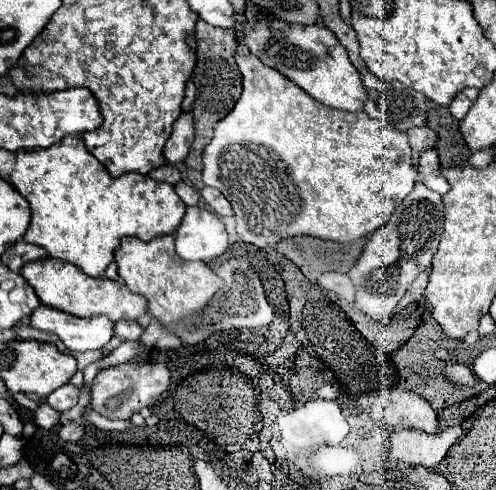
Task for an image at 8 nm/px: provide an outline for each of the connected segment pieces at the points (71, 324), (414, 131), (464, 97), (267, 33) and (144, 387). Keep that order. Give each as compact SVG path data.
M38 306L30 314L30 326L48 334L56 334L68 350L98 350L114 336L114 322L106 316L78 318L62 310Z
M428 126L410 128L406 134L408 134L410 146L412 146L412 166L418 168L420 152L424 152L424 150L428 150L428 148L434 148L434 144L436 144L436 134L434 134Z
M464 88L462 92L458 92L456 98L454 98L452 104L450 104L452 116L454 116L456 120L462 120L462 118L468 114L470 106L474 104L476 96L478 96L478 90L476 90L476 88Z
M272 20L270 24L254 22L246 26L244 42L252 50L252 54L260 56L260 60L284 76L294 80L304 92L308 92L314 100L348 112L362 110L366 102L366 88L362 86L358 70L352 66L346 48L336 40L334 32L312 24L288 24L280 20Z
M120 364L114 368L100 370L96 378L92 380L92 408L112 420L118 418L130 418L132 414L140 412L144 406L152 406L170 386L170 370L166 364Z

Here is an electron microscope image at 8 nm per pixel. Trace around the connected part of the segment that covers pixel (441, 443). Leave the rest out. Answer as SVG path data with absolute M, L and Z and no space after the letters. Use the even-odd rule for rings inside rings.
M446 428L436 434L424 434L422 430L398 430L390 436L388 458L406 464L438 466L452 442L460 436L460 428Z

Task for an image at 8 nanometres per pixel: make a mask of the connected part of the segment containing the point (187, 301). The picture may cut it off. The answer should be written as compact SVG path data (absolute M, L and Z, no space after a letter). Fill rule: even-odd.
M158 236L150 242L142 242L138 238L122 238L120 248L114 254L118 264L118 274L126 282L126 286L146 296L148 312L160 324L176 324L194 312L200 312L212 296L222 288L220 276L216 276L208 264L204 262L186 262L174 252L174 236Z

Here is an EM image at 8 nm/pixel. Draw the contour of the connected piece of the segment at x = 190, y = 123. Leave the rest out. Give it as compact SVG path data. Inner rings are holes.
M182 112L180 118L174 122L174 132L170 134L166 148L164 148L164 156L170 164L176 164L180 160L186 158L190 146L194 140L194 120L192 120L192 112Z

